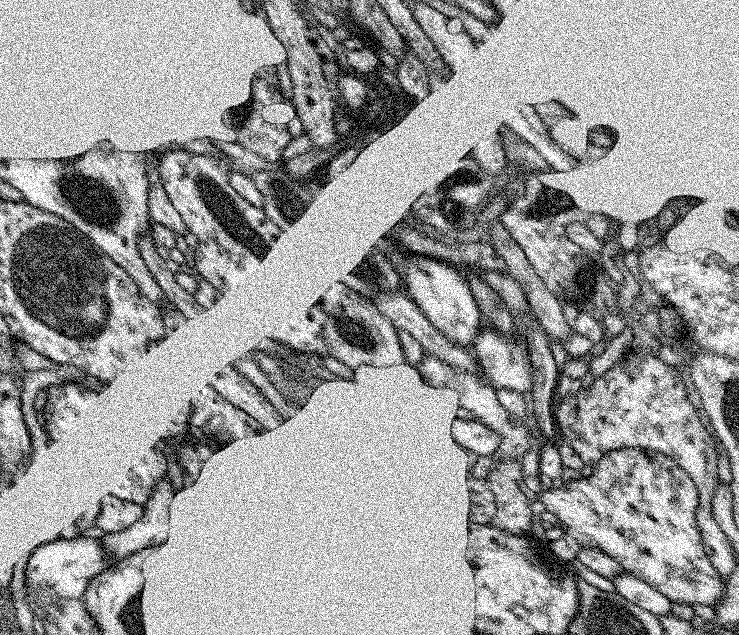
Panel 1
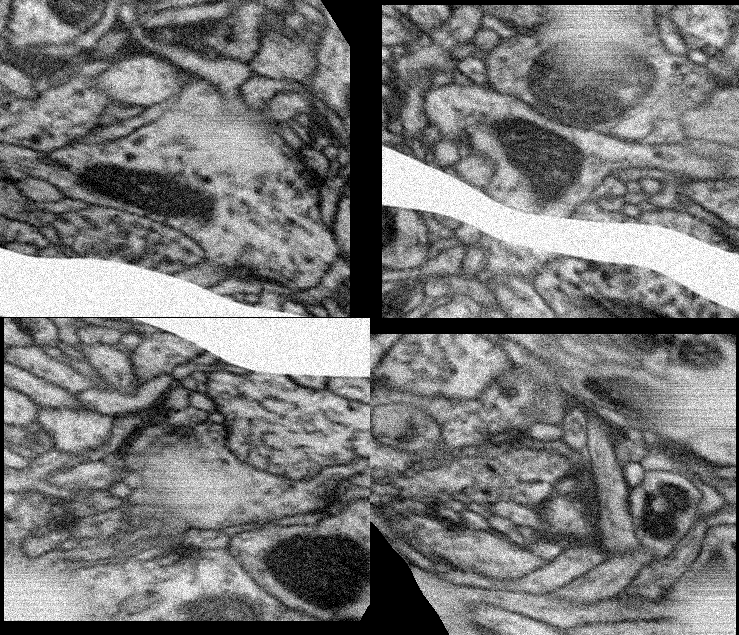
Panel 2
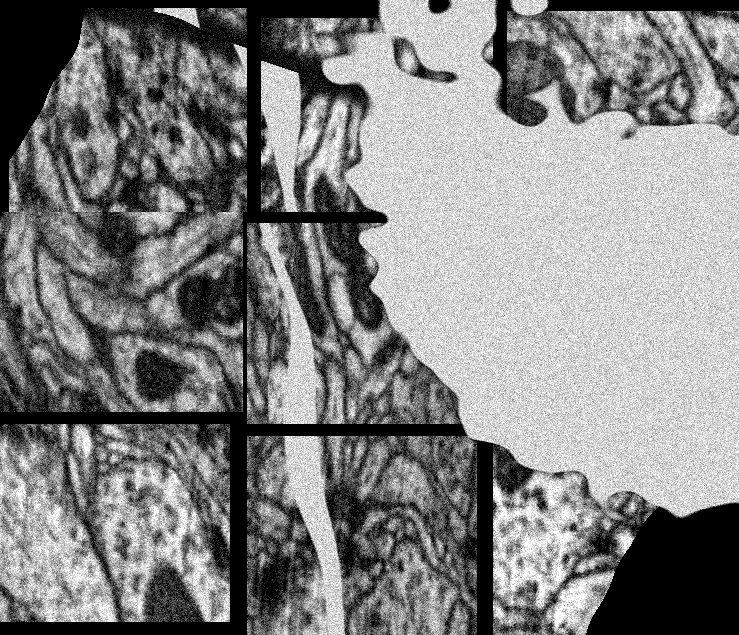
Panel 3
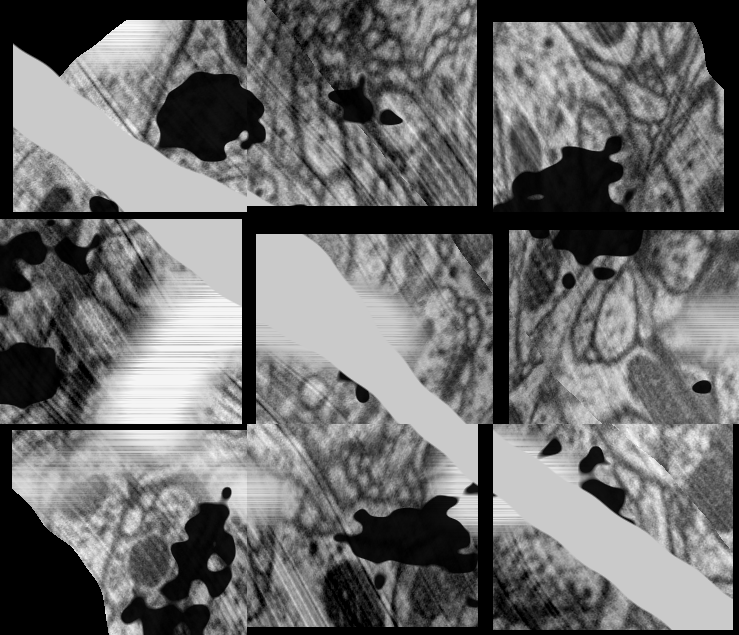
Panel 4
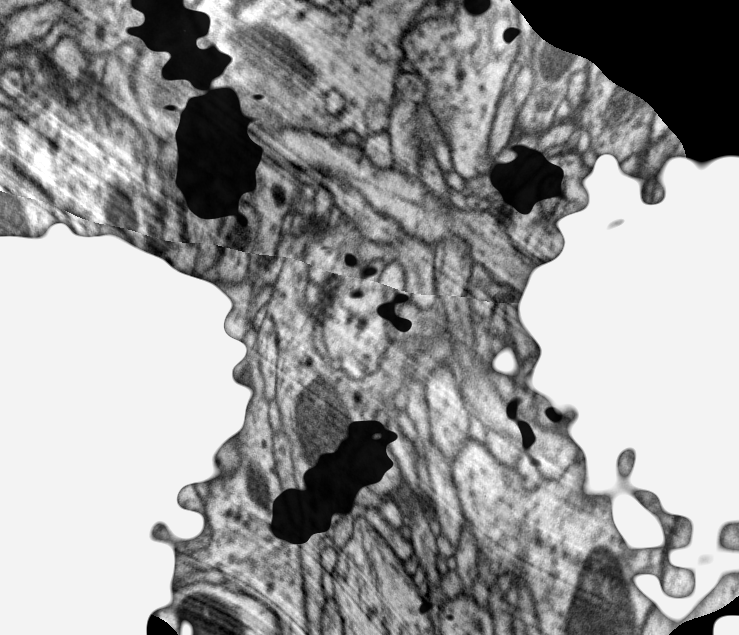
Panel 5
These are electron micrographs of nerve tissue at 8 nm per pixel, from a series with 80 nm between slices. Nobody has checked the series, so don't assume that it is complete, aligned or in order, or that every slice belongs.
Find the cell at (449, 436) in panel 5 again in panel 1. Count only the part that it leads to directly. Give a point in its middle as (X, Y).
(447, 298)

